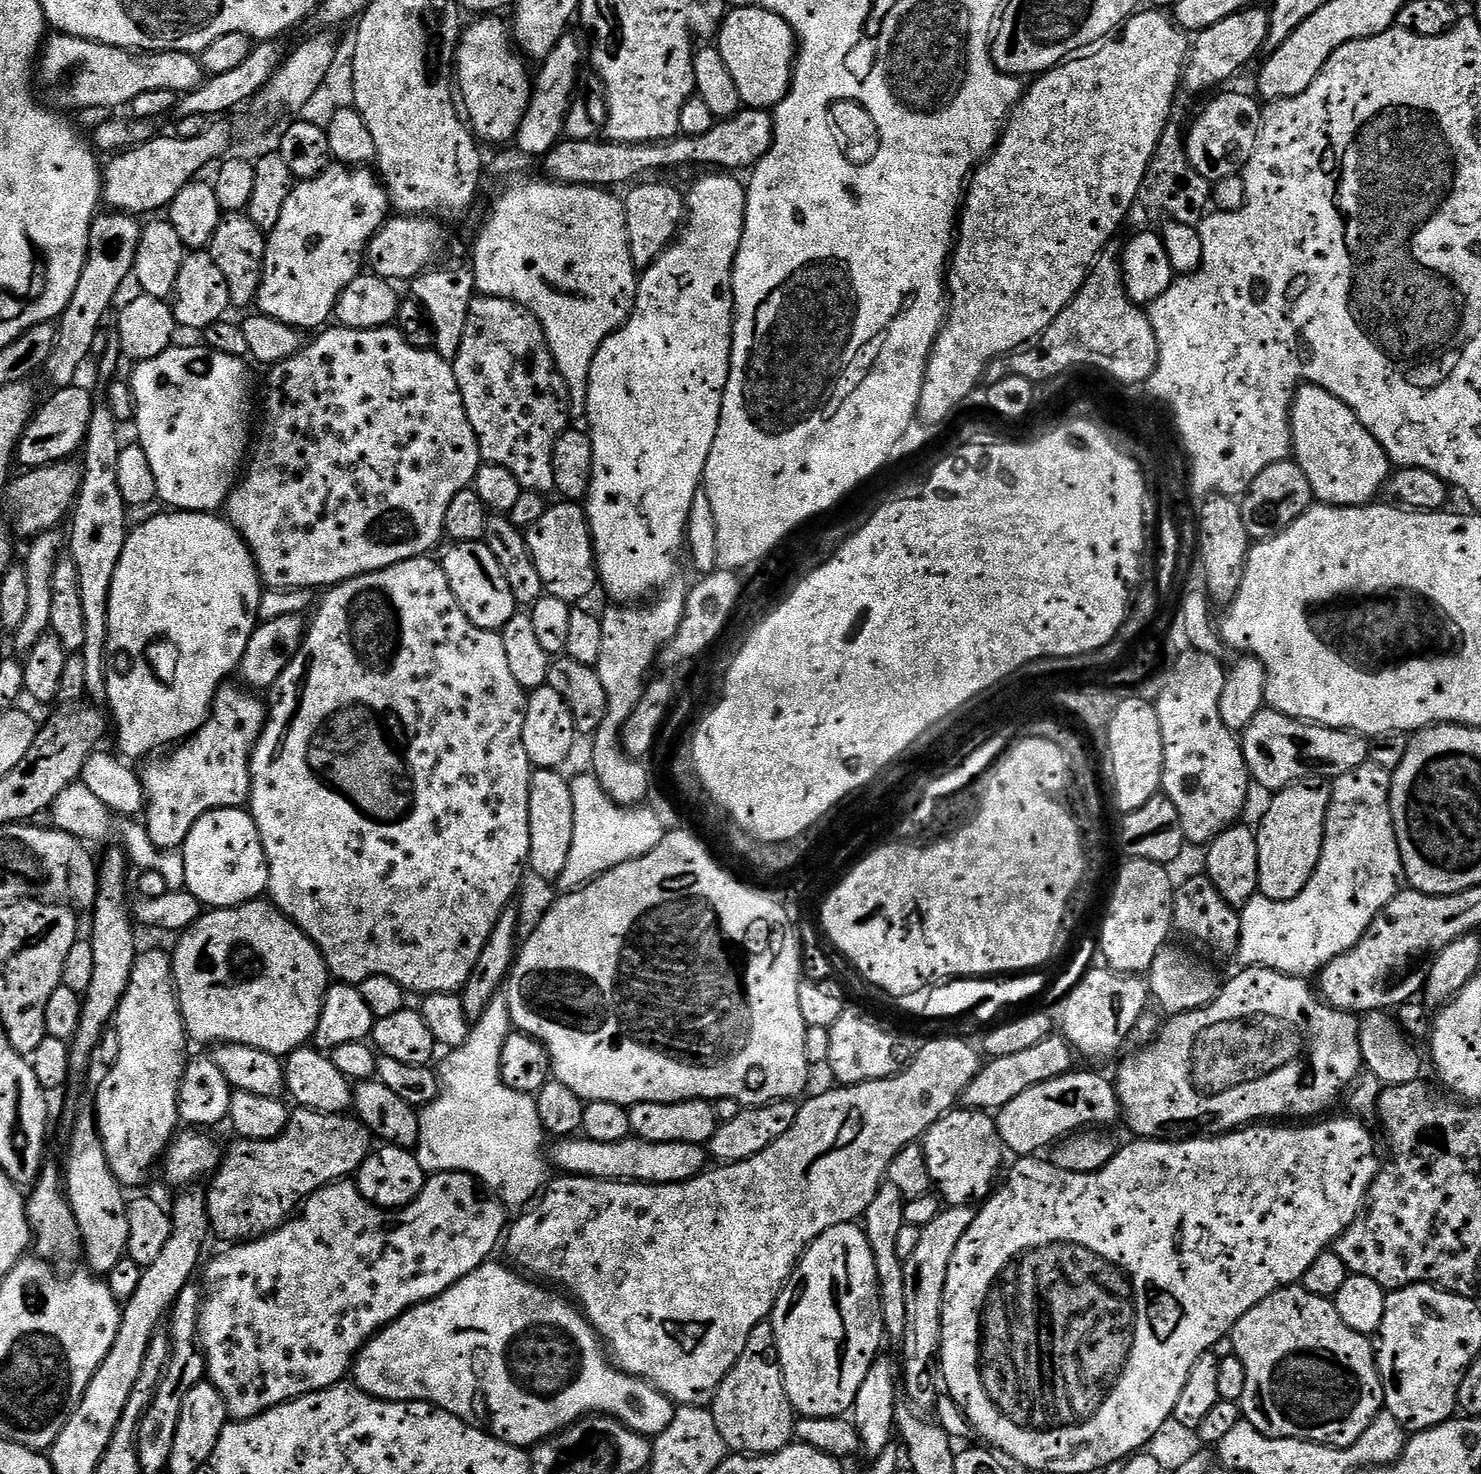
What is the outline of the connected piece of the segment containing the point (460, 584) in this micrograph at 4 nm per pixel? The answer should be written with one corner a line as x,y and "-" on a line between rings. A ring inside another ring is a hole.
453,543
452,549
442,559
442,567
450,582
450,590
458,602
458,606
474,622
474,626
484,628
487,632
495,632
506,626
510,618
514,618
518,605
514,594
510,594
510,582
506,582
506,574
502,574
502,566
498,566
498,558
490,554
487,544

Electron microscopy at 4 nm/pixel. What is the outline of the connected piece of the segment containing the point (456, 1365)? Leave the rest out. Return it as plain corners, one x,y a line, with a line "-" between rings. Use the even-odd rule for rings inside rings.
486,1262
478,1266
470,1274
466,1274
466,1278
462,1278
457,1284
447,1288
442,1295
436,1296
433,1300
425,1300
423,1304
417,1304
409,1312
403,1312
393,1324
387,1324
380,1332
377,1332
360,1349
360,1354
354,1361
355,1387
361,1388
367,1396
373,1396
379,1400
420,1400
424,1404
431,1404
434,1408
441,1408
443,1412
454,1414
459,1420
465,1420
473,1428
485,1429
502,1442
525,1450
531,1449
542,1440
547,1440
549,1436
556,1435
557,1432
563,1432
576,1421
585,1419
586,1414
611,1416
613,1420
625,1424
630,1431
649,1438
655,1438
668,1429
674,1411
673,1401
663,1396
648,1380
622,1372
611,1363
606,1355
605,1345
597,1336
596,1331
592,1329
591,1324
585,1320
583,1311
571,1299
565,1298
559,1291
547,1292
544,1289
547,1287
525,1278
507,1263
504,1263
505,1265
492,1263

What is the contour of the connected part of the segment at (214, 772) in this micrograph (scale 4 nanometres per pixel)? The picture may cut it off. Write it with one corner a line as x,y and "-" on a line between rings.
232,682
225,683
219,688
212,700
208,721
183,741
175,749
177,752
173,756
168,756
165,760
153,759
153,764
142,772
146,817
148,816
146,827
150,841
156,848
179,849
190,834
194,822
198,822
202,814
219,808
244,808
249,803
252,795
252,751
256,749
264,729
266,704
256,697
259,695
240,688
235,688

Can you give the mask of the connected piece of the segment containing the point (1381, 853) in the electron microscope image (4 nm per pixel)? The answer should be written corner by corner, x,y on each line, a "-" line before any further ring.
1369,762
1335,777
1330,791
1332,797
1324,823
1324,845
1310,882
1306,882
1304,889
1292,900
1271,900
1255,895
1239,909
1240,944
1235,955
1240,956
1244,968
1269,968
1287,976
1315,977
1334,958
1349,952
1362,934
1366,934
1376,915
1402,891
1406,877
1392,825
1392,773

